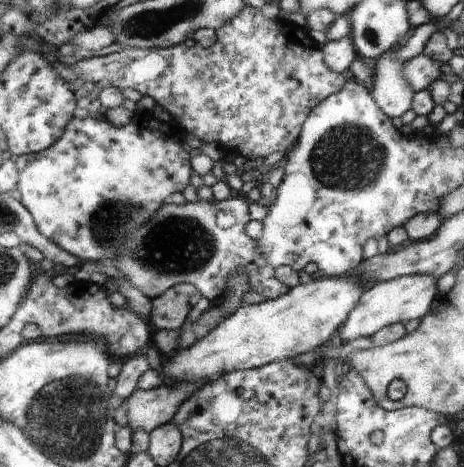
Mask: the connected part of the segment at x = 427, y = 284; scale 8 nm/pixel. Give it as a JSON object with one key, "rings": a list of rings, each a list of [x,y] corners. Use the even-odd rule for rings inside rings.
{"rings":[[[431,274],[404,275],[391,281],[368,285],[338,330],[342,342],[345,344],[360,336],[371,337],[385,326],[422,318],[429,312],[434,298],[440,294],[437,287],[439,279]]]}

